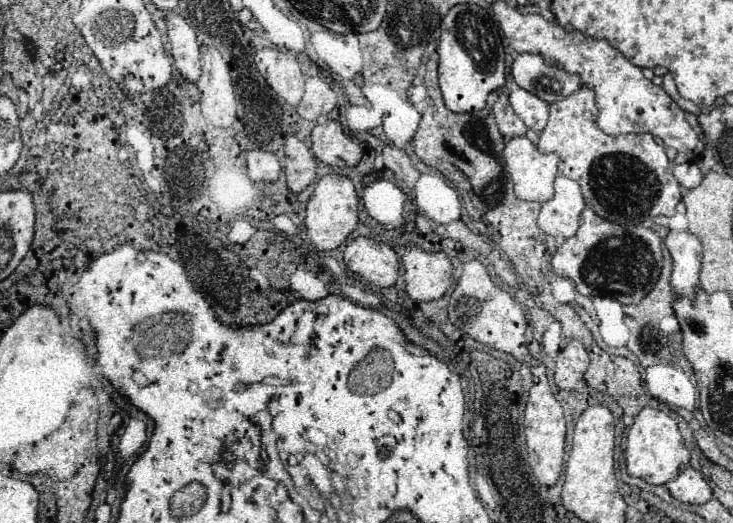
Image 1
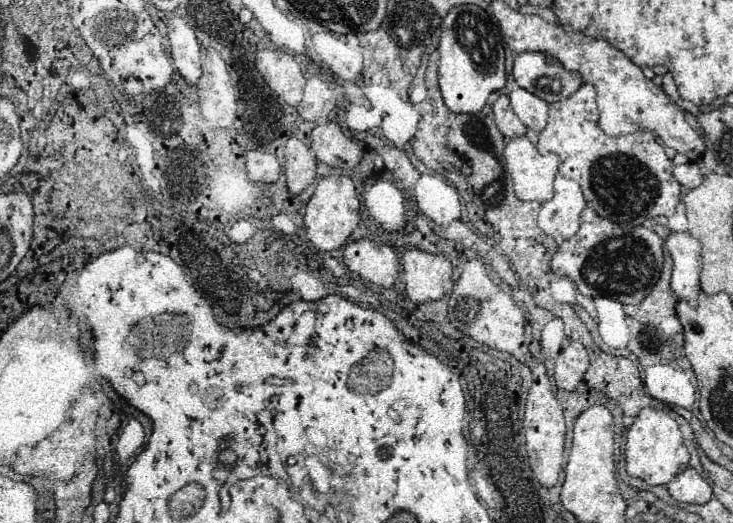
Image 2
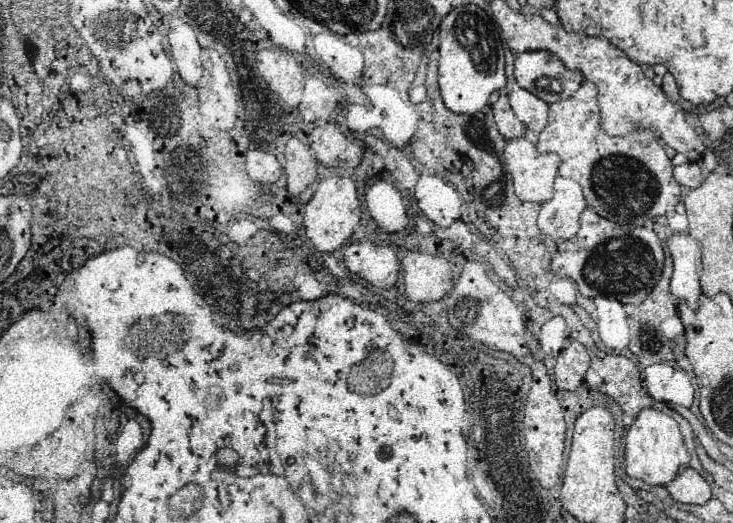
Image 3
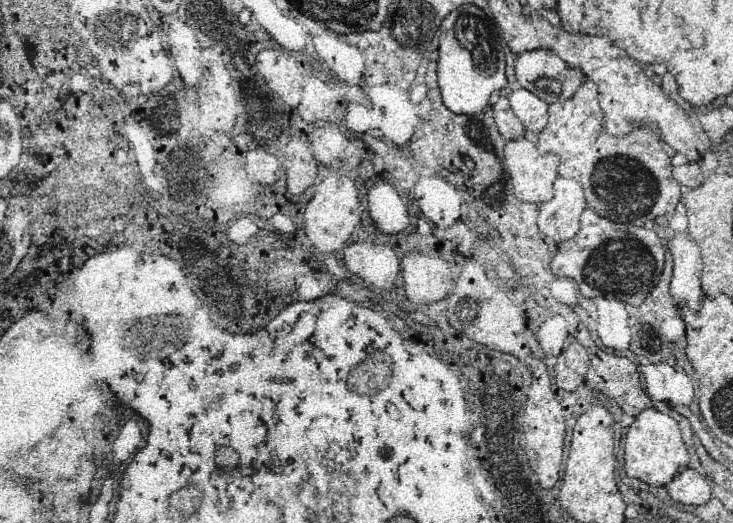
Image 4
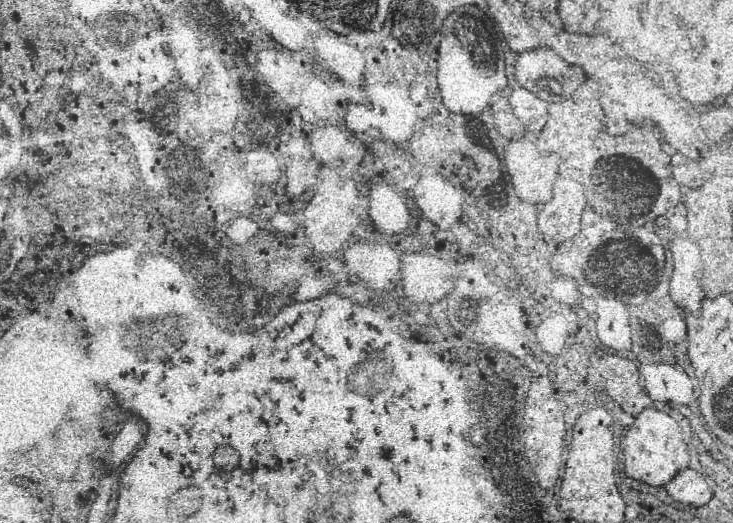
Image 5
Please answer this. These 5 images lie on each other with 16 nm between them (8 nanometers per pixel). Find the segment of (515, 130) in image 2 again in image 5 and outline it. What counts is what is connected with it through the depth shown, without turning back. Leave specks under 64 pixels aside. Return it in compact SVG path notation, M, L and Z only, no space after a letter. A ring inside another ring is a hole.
M500 96L496 108L494 108L494 116L496 116L496 130L502 138L512 140L512 138L520 138L524 136L526 128L520 124L520 120L516 120L514 112L510 110L508 102L504 96Z

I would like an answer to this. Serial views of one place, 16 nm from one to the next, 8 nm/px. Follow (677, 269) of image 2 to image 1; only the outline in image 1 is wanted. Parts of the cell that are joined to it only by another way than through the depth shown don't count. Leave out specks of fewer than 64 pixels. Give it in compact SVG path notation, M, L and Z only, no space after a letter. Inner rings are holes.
M670 230L664 238L666 248L670 250L672 256L672 286L678 294L684 296L692 296L696 286L698 286L698 274L700 274L700 266L702 266L702 248L700 248L700 240L698 236L692 236L690 230L678 232L678 230Z

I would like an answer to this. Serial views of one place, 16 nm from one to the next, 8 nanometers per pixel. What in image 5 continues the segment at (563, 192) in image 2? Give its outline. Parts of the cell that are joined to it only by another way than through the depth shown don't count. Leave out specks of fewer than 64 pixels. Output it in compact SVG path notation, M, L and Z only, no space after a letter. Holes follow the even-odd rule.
M558 176L554 180L554 196L550 202L542 204L538 230L556 242L556 252L560 242L570 240L580 230L580 214L584 212L584 190L576 180Z

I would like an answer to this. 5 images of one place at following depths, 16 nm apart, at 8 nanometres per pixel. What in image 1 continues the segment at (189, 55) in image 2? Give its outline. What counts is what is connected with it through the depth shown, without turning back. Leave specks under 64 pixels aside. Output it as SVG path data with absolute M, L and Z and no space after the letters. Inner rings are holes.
M178 14L168 18L168 40L176 68L190 82L196 82L200 76L200 52L196 44L196 34L190 24Z

